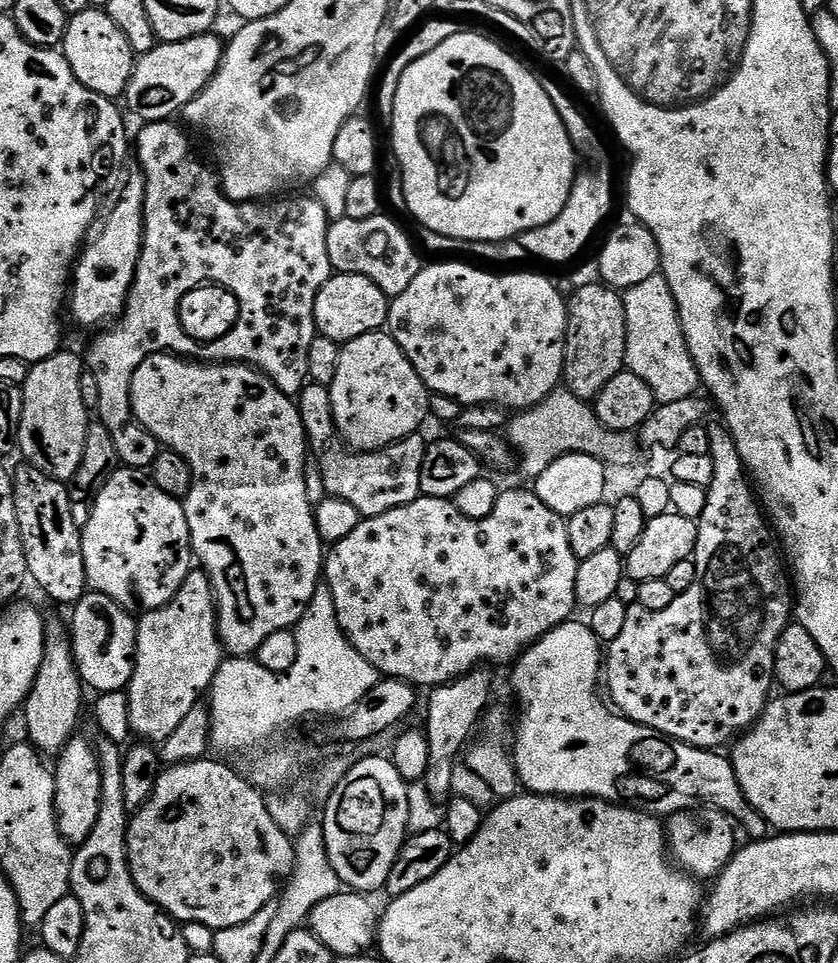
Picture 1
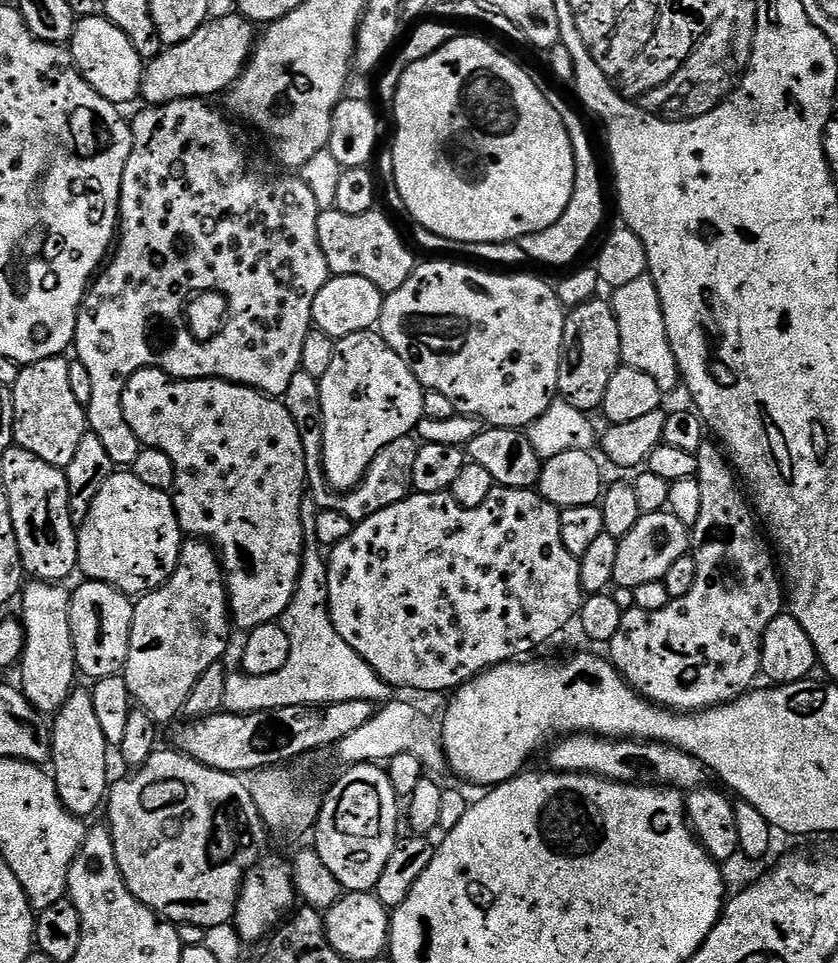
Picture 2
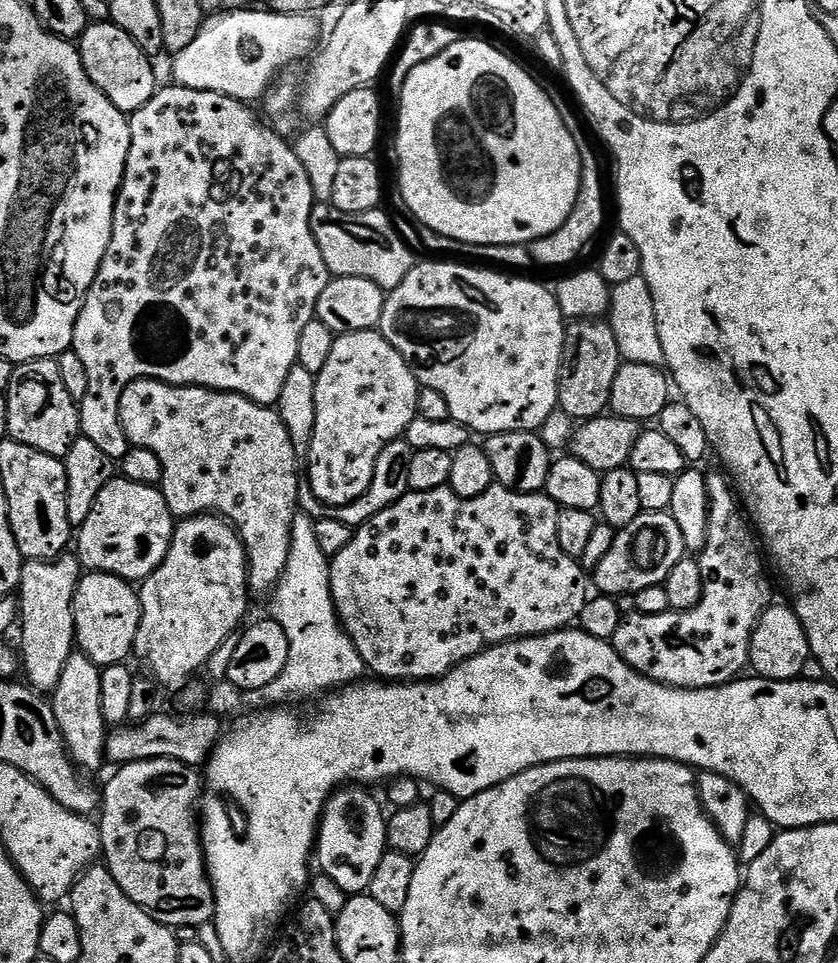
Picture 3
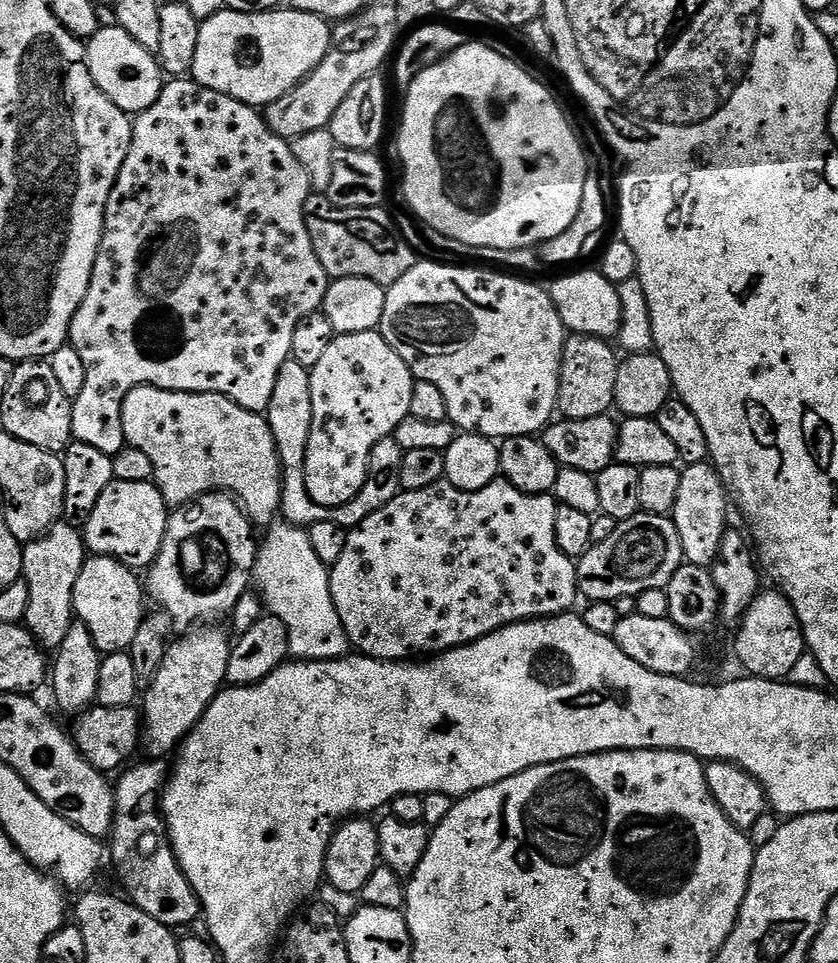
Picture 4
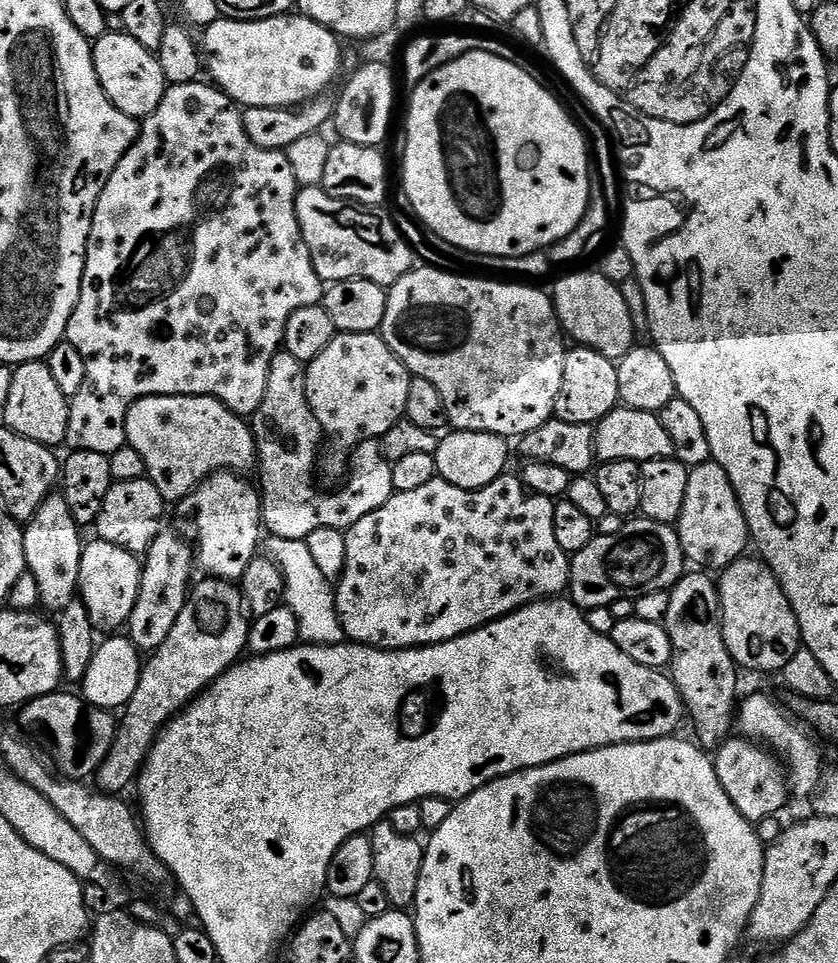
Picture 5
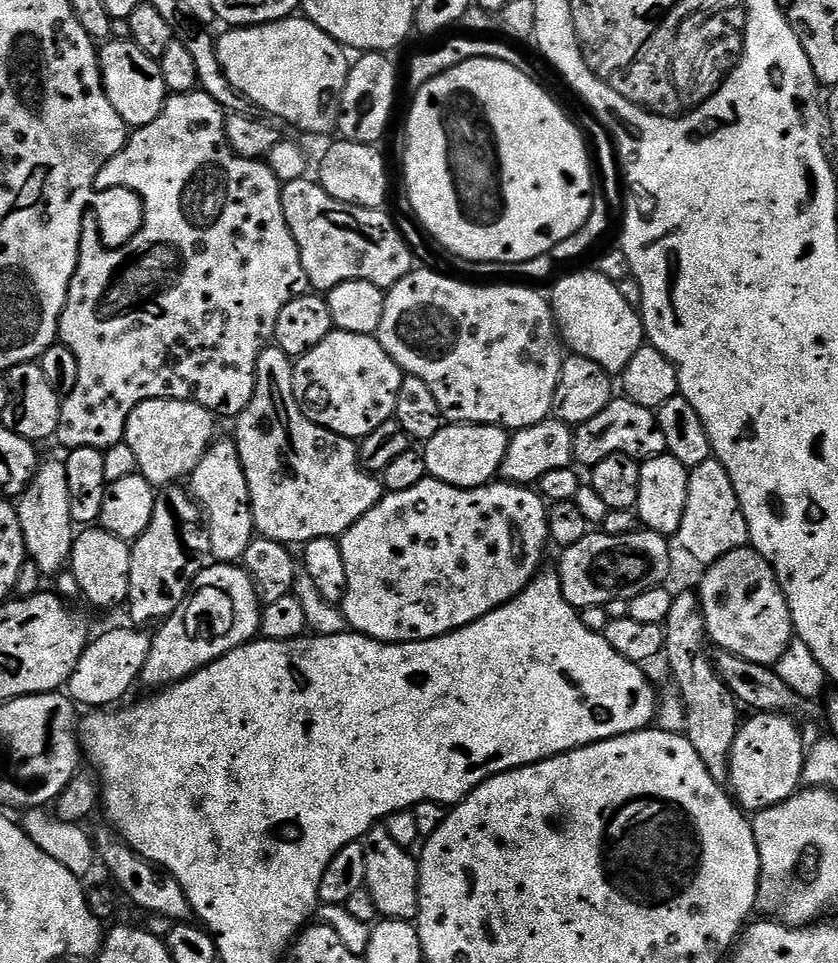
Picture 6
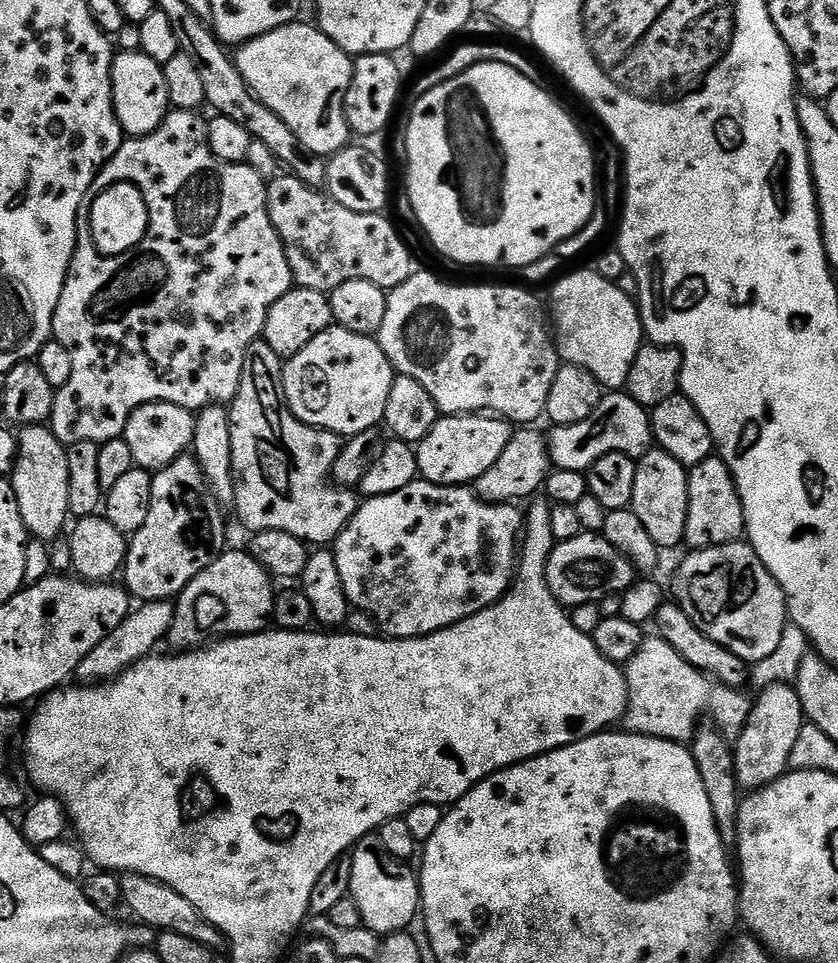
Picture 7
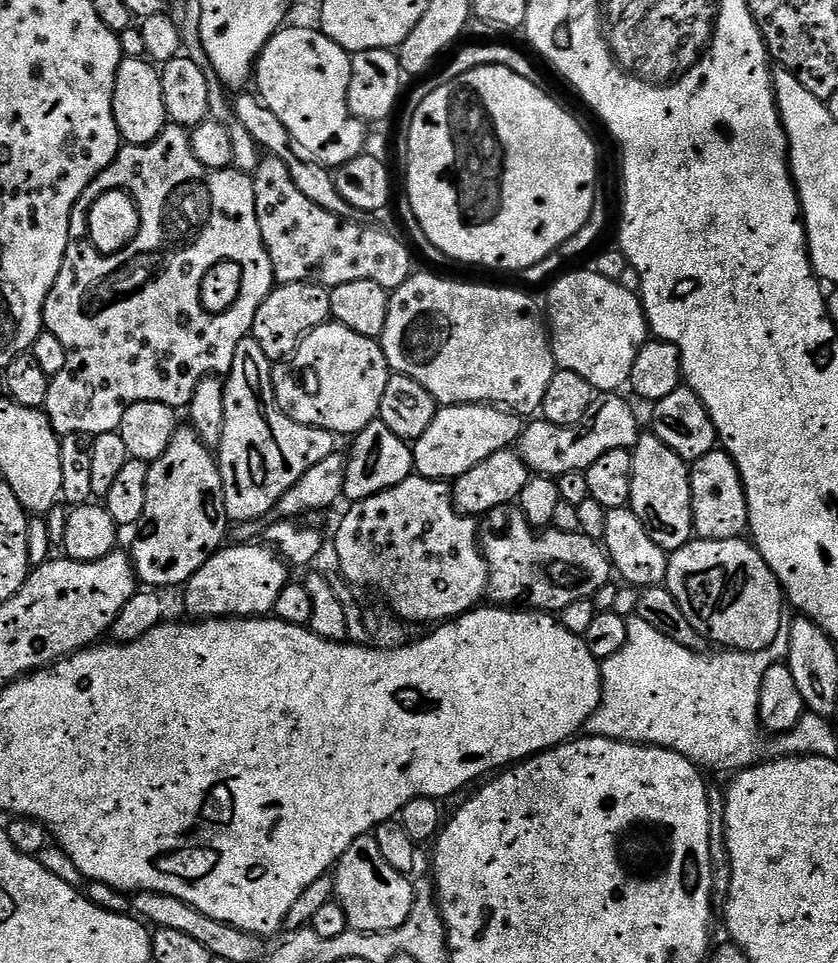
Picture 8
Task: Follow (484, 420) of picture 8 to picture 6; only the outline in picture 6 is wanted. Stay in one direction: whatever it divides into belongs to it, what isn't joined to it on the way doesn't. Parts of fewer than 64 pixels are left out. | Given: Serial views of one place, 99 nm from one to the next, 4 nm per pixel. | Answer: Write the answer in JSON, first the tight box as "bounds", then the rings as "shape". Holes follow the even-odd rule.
{"bounds":[422,423,510,488],"shape":[[[445,423],[434,438],[423,445],[422,455],[428,476],[459,488],[482,488],[497,479],[510,436],[498,424],[450,424]]]}

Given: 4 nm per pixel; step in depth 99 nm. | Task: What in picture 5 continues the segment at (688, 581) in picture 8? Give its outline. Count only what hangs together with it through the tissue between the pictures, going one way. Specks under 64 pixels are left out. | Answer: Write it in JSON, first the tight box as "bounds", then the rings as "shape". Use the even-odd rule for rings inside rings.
{"bounds":[718,558,802,673],"shape":[[[741,558],[729,568],[725,568],[718,576],[718,591],[720,594],[720,629],[726,642],[726,650],[734,658],[734,662],[741,668],[749,668],[752,672],[783,673],[784,667],[794,658],[794,654],[801,651],[802,641],[798,618],[782,590],[776,575],[769,570],[767,564],[759,558]]]}

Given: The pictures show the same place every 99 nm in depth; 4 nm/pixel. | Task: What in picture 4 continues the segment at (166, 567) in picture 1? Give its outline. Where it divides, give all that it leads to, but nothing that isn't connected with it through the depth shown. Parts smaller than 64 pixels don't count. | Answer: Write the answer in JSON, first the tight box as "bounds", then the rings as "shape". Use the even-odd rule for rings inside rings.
{"bounds":[82,479,170,570],"shape":[[[114,479],[106,486],[102,498],[98,498],[98,506],[94,506],[94,514],[84,523],[82,535],[85,549],[93,556],[109,556],[122,562],[133,570],[147,570],[156,561],[160,547],[166,534],[170,506],[162,498],[162,494],[152,482],[122,482]]]}

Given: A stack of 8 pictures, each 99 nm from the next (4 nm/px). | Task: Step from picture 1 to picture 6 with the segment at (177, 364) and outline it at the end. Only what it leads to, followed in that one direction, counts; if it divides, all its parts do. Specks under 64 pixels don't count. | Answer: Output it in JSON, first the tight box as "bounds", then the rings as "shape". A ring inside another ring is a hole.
{"bounds":[123,400,217,490],"shape":[[[147,400],[130,414],[123,443],[134,450],[139,475],[163,490],[191,476],[194,466],[202,462],[202,454],[217,439],[216,423],[217,417],[200,404],[185,400]]]}

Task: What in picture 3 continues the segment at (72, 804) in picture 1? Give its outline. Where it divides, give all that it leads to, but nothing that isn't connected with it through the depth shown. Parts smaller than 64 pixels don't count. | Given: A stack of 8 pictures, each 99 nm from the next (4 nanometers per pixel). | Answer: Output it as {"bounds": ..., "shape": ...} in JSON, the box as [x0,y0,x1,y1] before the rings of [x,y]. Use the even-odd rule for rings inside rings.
{"bounds":[50,650,108,770],"shape":[[[76,650],[66,660],[58,686],[51,693],[50,703],[55,720],[63,734],[65,748],[73,763],[81,769],[96,770],[105,763],[104,746],[108,723],[103,719],[101,669],[83,652]]]}

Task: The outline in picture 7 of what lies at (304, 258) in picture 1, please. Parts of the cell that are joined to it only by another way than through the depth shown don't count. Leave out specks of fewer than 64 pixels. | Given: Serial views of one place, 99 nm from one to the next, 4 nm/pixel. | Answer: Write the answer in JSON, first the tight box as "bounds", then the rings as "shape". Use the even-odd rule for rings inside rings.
{"bounds":[50,110,294,446],"shape":[[[172,110],[150,134],[125,139],[124,145],[105,162],[104,169],[94,178],[86,198],[82,198],[82,206],[78,210],[76,223],[76,249],[68,267],[68,277],[62,286],[62,298],[58,298],[58,306],[54,310],[52,323],[53,337],[59,344],[66,346],[66,350],[70,350],[70,358],[74,361],[74,371],[70,374],[70,382],[56,389],[56,401],[50,421],[53,434],[66,446],[74,442],[94,442],[101,445],[107,440],[121,439],[130,414],[134,414],[134,410],[147,404],[177,404],[193,414],[211,404],[231,405],[233,398],[238,394],[238,386],[242,382],[246,354],[254,341],[263,337],[270,306],[274,306],[274,302],[278,302],[278,298],[282,298],[282,294],[286,294],[294,286],[284,243],[278,230],[274,230],[274,222],[270,222],[267,183],[258,174],[258,170],[251,168],[248,163],[227,164],[216,157],[214,150],[210,150],[208,141],[208,120],[200,115],[199,111]],[[110,182],[120,182],[122,186],[130,186],[140,194],[144,210],[146,210],[146,226],[142,232],[138,232],[140,234],[138,242],[130,244],[130,248],[126,248],[124,252],[96,254],[88,242],[84,216],[88,216],[88,204],[92,198],[96,198],[94,194],[98,194]]]}

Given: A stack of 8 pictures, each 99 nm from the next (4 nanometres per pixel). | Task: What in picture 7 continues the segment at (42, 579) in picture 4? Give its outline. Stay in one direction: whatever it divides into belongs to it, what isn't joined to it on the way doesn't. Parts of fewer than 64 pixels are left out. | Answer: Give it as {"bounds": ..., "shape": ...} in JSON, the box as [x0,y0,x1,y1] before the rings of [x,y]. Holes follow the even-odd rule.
{"bounds":[10,424,70,542],"shape":[[[29,424],[19,429],[16,466],[10,473],[10,479],[18,498],[22,522],[37,540],[53,542],[62,536],[69,523],[70,469],[66,466],[67,457],[66,445],[53,434],[51,427]]]}

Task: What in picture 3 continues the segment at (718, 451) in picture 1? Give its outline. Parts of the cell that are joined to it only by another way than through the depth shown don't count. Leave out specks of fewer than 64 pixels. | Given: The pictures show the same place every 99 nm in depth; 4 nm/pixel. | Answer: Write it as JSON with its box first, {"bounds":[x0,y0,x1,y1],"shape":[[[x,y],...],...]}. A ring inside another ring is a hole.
{"bounds":[610,471,773,688],"shape":[[[709,471],[708,478],[708,529],[706,530],[706,542],[704,548],[698,553],[700,561],[700,569],[702,570],[702,578],[704,581],[704,597],[698,602],[698,606],[686,609],[685,612],[667,611],[662,614],[654,614],[653,616],[642,616],[639,614],[625,615],[621,619],[618,630],[612,635],[610,641],[616,653],[618,653],[627,664],[636,672],[641,672],[643,676],[648,676],[652,680],[657,680],[660,684],[668,684],[672,688],[718,688],[722,684],[728,684],[730,681],[737,679],[741,675],[743,668],[749,667],[750,646],[752,645],[752,635],[758,626],[758,622],[762,618],[762,614],[773,603],[772,584],[768,581],[768,572],[764,569],[764,560],[766,564],[766,556],[762,551],[761,541],[758,539],[757,533],[754,531],[753,525],[746,519],[745,513],[742,511],[742,505],[738,499],[737,493],[734,491],[733,485],[730,483],[727,475],[719,476],[716,472]]]}

